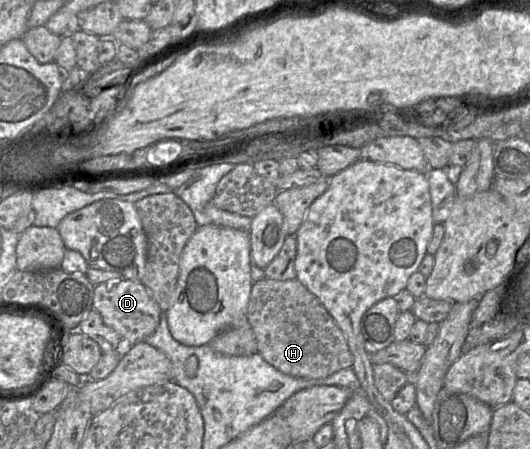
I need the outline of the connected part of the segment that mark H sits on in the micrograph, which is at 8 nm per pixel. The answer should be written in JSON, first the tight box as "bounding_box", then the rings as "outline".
{"bounding_box":[247,277,353,379],"outline":[[[265,277],[253,283],[247,319],[257,341],[258,353],[283,374],[305,379],[323,379],[353,366],[353,356],[342,331],[322,303],[297,278],[279,281]]]}

